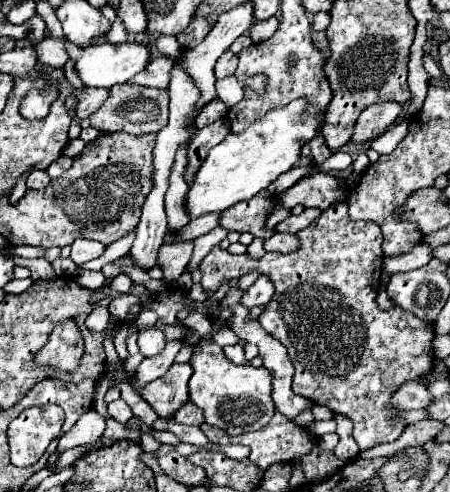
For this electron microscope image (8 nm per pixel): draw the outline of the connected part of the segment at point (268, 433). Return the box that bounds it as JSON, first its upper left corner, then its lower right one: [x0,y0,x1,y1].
[199,412,313,470]

